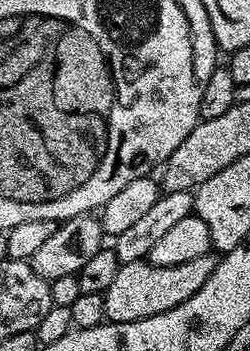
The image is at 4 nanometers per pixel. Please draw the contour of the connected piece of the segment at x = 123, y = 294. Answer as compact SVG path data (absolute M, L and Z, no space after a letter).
M208 254L179 265L153 265L147 260L120 264L117 278L113 278L109 290L103 293L107 320L112 324L137 322L141 318L173 310L181 302L185 302L185 298L193 298L193 294L197 294L197 290L201 290L201 286L209 282L209 274L213 274L216 263L216 257Z

